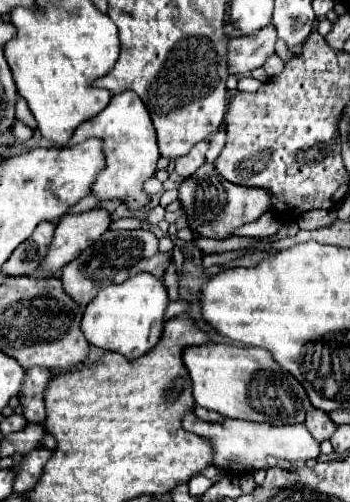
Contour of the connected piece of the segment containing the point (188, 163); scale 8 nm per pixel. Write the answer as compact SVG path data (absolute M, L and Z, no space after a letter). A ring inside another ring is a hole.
M201 140L199 144L195 144L195 148L191 148L189 154L185 156L179 156L175 160L175 172L185 178L185 176L191 176L203 162L205 162L205 152L209 148L209 142L207 140Z

